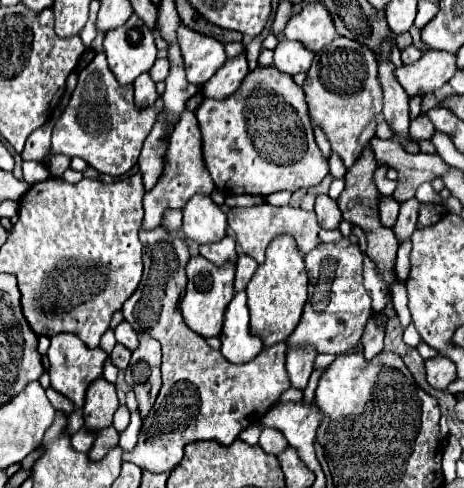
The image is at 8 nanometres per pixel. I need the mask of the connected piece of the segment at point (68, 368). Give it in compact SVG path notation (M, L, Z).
M61 334L61 336L53 336L51 338L51 346L49 346L47 358L49 358L49 364L51 364L51 370L49 370L51 386L59 394L69 398L73 402L75 410L79 410L83 406L85 392L87 392L89 384L103 376L103 364L107 360L107 354L101 348L97 348L97 350L85 348L85 344L81 344L81 340L77 340L77 336Z

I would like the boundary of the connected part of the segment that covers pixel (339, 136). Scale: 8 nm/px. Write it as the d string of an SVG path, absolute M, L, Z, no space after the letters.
M337 36L329 46L315 54L303 90L309 114L321 124L331 142L331 150L337 150L349 170L375 136L375 116L383 108L383 90L377 76L375 54L349 38Z

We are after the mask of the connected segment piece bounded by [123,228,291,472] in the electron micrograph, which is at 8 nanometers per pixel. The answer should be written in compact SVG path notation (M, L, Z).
M141 228L139 238L145 248L145 252L143 252L145 272L143 272L143 280L141 280L137 292L123 304L123 316L137 334L145 332L161 344L161 348L163 348L163 364L161 364L163 386L161 386L161 392L157 396L153 410L143 420L141 430L147 430L147 432L141 432L135 450L123 452L123 460L135 462L139 468L149 468L153 472L171 472L177 466L177 462L181 460L185 444L195 442L195 440L217 440L219 444L229 446L241 430L255 424L257 420L261 420L261 416L265 416L265 412L269 412L269 408L273 408L273 404L279 402L279 396L291 386L287 370L285 370L285 348L287 346L283 342L277 346L269 346L269 348L261 350L257 354L257 358L253 358L251 362L245 362L245 364L227 362L219 350L209 348L205 338L195 334L193 330L189 330L181 318L179 300L185 294L185 286L187 286L185 266L191 256L185 238L181 238L175 232L169 232L165 228L153 228L153 230Z

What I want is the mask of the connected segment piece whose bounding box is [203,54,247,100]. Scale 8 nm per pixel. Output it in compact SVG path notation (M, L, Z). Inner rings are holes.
M245 54L227 60L225 66L203 86L203 96L213 100L229 98L241 86L245 74L247 74Z

